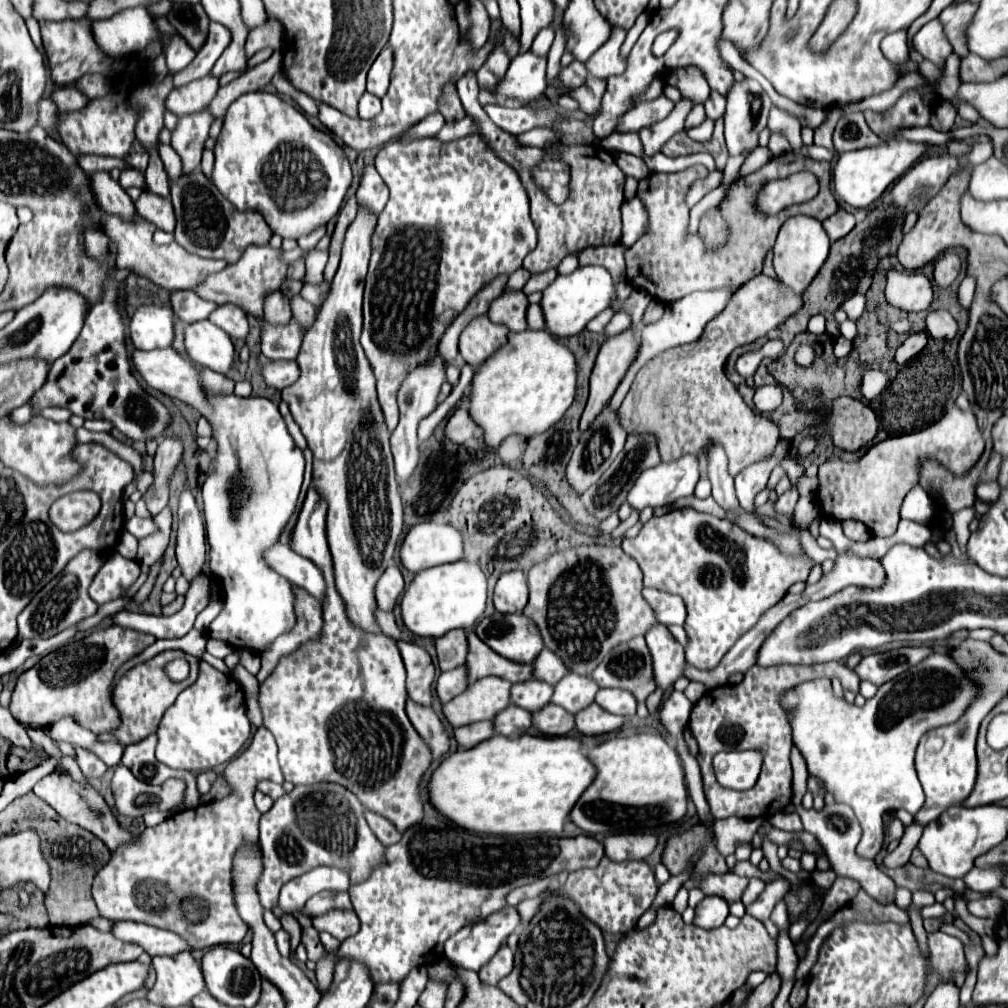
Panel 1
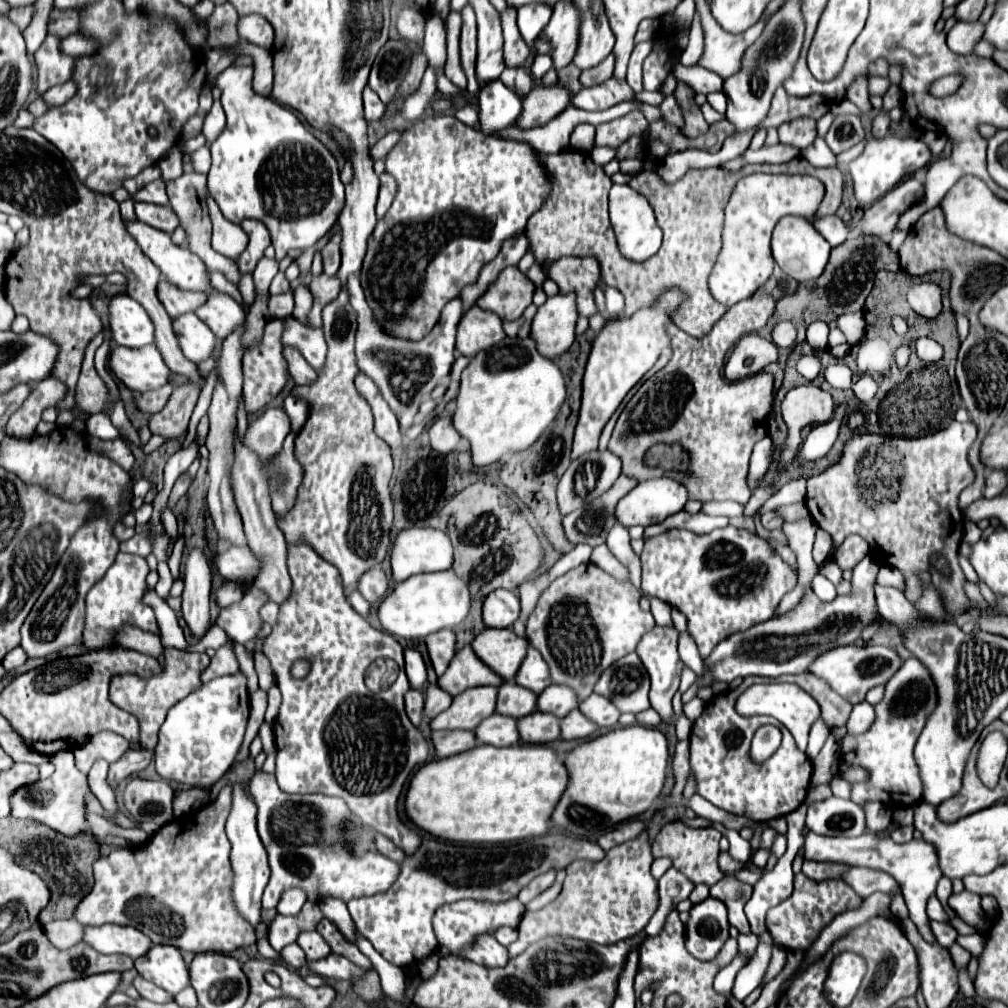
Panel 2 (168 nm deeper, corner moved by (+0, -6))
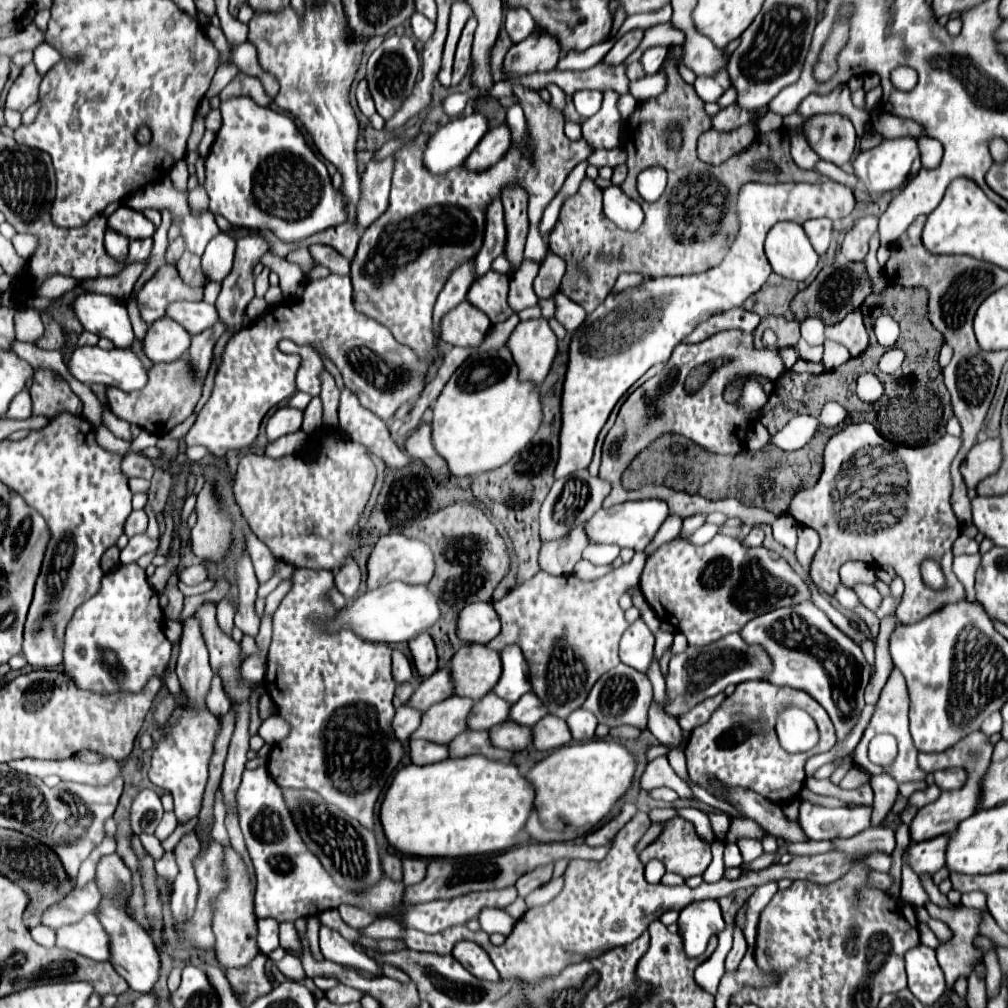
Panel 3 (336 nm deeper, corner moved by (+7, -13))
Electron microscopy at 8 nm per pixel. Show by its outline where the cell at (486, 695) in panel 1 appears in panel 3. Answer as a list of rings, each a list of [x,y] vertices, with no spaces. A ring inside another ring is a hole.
[[[453,695],[439,705],[433,705],[423,713],[423,721],[419,729],[411,735],[411,739],[425,739],[439,745],[451,743],[459,733],[467,731],[467,717],[473,709],[475,701],[467,697]]]

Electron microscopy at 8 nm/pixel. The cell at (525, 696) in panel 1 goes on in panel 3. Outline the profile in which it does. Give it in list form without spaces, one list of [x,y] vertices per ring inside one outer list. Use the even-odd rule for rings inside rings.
[[[487,693],[487,697],[479,699],[475,703],[475,709],[471,711],[469,729],[491,729],[503,721],[509,719],[511,703],[507,703],[501,697],[495,697],[495,693]]]

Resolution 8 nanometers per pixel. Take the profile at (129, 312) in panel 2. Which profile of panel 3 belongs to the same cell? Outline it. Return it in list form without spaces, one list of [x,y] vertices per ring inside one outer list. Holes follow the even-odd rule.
[[[85,293],[75,299],[73,309],[87,331],[113,341],[113,345],[119,349],[133,345],[135,335],[121,299],[99,293]]]

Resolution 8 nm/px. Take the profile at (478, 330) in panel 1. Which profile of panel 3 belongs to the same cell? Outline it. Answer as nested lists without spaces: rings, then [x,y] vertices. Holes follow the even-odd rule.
[[[465,301],[463,305],[457,305],[457,309],[447,317],[443,317],[439,337],[447,347],[477,349],[485,341],[489,327],[491,321],[485,317],[485,313],[479,313],[479,309]]]

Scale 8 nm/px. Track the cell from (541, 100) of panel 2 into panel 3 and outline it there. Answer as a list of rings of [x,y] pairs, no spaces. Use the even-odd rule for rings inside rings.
[[[501,123],[495,129],[491,129],[491,133],[483,137],[483,141],[479,141],[471,157],[467,157],[465,165],[469,169],[487,169],[487,165],[495,165],[495,161],[499,161],[499,157],[507,153],[511,143],[511,127],[507,123]]]

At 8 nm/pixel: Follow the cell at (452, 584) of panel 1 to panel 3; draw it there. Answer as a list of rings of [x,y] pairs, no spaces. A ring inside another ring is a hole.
[[[395,581],[391,585],[379,587],[375,591],[367,591],[361,595],[353,605],[349,605],[345,611],[337,613],[337,619],[327,625],[327,629],[335,631],[343,625],[347,625],[355,635],[373,641],[373,643],[401,643],[411,641],[419,633],[427,631],[431,625],[435,625],[441,619],[439,599],[427,585],[409,585],[403,581]]]

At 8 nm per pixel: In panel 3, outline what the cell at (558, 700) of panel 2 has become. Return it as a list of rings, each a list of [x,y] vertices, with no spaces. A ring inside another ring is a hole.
[[[535,693],[523,695],[513,707],[511,707],[511,721],[519,725],[533,727],[537,721],[541,721],[545,715],[549,715],[549,709],[543,705],[543,701]]]

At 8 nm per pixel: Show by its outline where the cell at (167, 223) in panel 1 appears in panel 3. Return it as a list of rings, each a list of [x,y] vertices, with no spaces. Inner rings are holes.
[[[121,205],[111,217],[109,217],[109,227],[117,229],[119,233],[125,233],[129,239],[145,239],[153,237],[157,227],[139,211],[133,211],[127,205]]]

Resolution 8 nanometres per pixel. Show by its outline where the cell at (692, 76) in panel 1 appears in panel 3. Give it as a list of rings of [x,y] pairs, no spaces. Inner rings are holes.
[[[723,69],[719,77],[697,77],[693,87],[703,101],[717,101],[717,97],[721,97],[729,89],[727,71]]]

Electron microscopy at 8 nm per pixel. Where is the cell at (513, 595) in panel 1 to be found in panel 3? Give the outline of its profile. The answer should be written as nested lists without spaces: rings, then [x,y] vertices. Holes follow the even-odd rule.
[[[493,603],[467,605],[459,615],[459,635],[469,643],[489,643],[501,631],[501,619],[493,609]]]

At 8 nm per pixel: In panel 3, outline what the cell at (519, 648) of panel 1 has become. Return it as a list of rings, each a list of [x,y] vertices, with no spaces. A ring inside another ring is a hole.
[[[469,643],[451,659],[451,675],[455,681],[455,695],[479,701],[479,697],[485,697],[501,677],[499,651],[487,645]]]

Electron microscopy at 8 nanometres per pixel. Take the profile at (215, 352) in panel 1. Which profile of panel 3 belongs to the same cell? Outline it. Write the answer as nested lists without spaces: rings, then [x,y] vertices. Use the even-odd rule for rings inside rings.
[[[171,317],[149,325],[143,351],[153,363],[171,363],[187,355],[191,347],[191,335]]]

